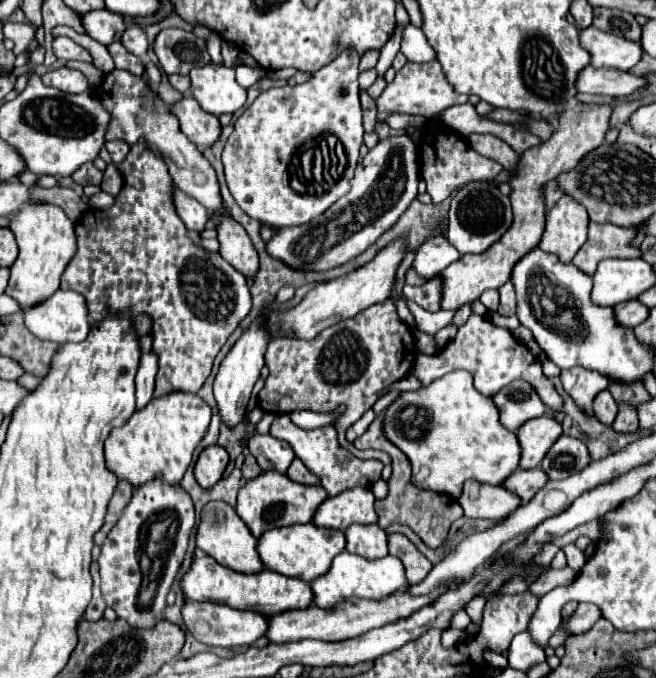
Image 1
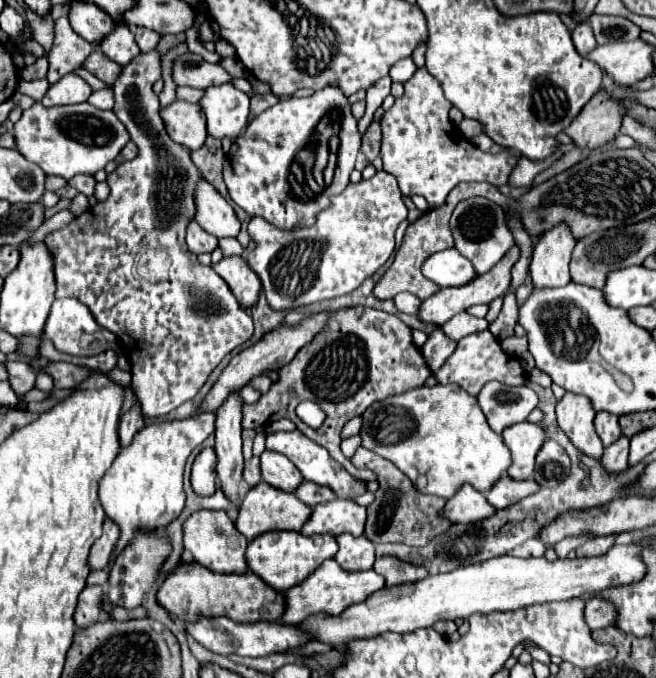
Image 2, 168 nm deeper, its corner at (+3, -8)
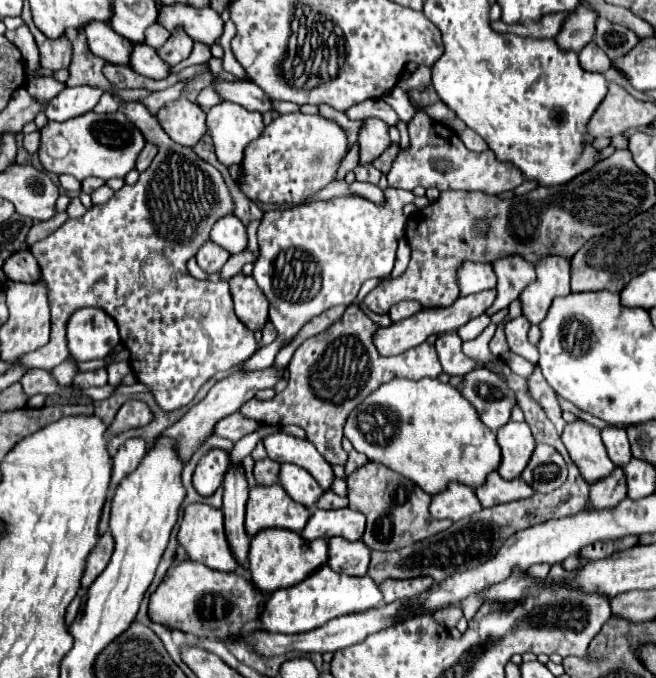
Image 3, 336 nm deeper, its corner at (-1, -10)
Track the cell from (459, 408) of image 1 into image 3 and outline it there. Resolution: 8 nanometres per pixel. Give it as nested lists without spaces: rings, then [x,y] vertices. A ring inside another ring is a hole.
[[[396,378],[380,386],[356,408],[356,414],[352,412],[348,416],[344,436],[352,442],[354,450],[364,452],[368,460],[380,462],[386,468],[410,478],[430,496],[444,492],[450,482],[462,482],[470,488],[478,488],[486,482],[488,474],[496,472],[502,460],[496,434],[480,424],[480,416],[476,416],[472,404],[468,404],[468,400],[464,400],[464,396],[460,396],[460,392],[450,384],[442,384],[432,378],[422,378],[418,382]]]

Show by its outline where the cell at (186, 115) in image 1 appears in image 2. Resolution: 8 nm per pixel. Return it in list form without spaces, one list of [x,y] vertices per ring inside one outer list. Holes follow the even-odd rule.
[[[176,100],[164,106],[160,110],[160,116],[174,142],[186,146],[188,150],[198,150],[204,144],[208,136],[206,118],[198,104]]]

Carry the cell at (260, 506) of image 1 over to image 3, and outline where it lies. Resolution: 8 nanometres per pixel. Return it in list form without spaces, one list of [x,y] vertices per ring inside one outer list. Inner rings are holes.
[[[280,484],[254,486],[246,504],[246,532],[252,538],[266,528],[286,528],[302,532],[310,518],[310,510],[296,504]]]

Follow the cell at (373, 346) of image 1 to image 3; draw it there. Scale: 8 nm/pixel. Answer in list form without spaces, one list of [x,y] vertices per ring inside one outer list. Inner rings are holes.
[[[348,306],[338,322],[318,336],[308,338],[292,356],[288,364],[288,386],[272,400],[248,400],[240,414],[266,426],[296,424],[306,430],[308,440],[330,464],[346,464],[346,452],[342,450],[342,428],[348,412],[360,406],[382,384],[394,378],[422,380],[436,378],[442,372],[434,346],[428,342],[414,346],[398,356],[380,356],[372,346],[372,336],[378,324],[372,322],[358,306]]]

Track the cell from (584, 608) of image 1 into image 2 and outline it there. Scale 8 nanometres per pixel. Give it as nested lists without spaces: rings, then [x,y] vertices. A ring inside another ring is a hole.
[[[592,598],[586,604],[586,622],[590,630],[612,626],[616,622],[616,616],[616,606],[604,598]]]

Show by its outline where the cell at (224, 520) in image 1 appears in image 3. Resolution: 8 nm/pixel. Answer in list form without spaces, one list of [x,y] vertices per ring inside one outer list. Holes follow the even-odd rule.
[[[190,504],[184,510],[184,520],[178,530],[178,542],[180,542],[180,546],[186,548],[186,552],[192,560],[196,560],[208,568],[216,568],[220,572],[236,572],[240,568],[238,560],[226,540],[222,510],[216,510],[208,504]]]

